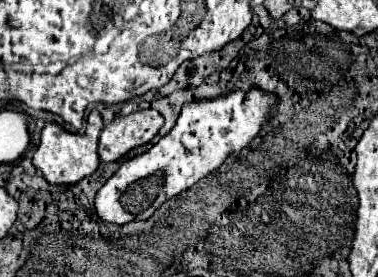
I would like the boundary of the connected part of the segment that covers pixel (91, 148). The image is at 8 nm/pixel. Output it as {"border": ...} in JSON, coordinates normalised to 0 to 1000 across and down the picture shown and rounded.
{"border":[[[257,394],[235,408],[230,466],[220,480],[183,480],[151,444],[124,444],[108,473],[108,516],[87,560],[87,596],[135,668],[198,668],[220,639],[241,632],[262,603],[262,560],[257,560],[257,509],[262,480],[272,466],[272,430]]]}

